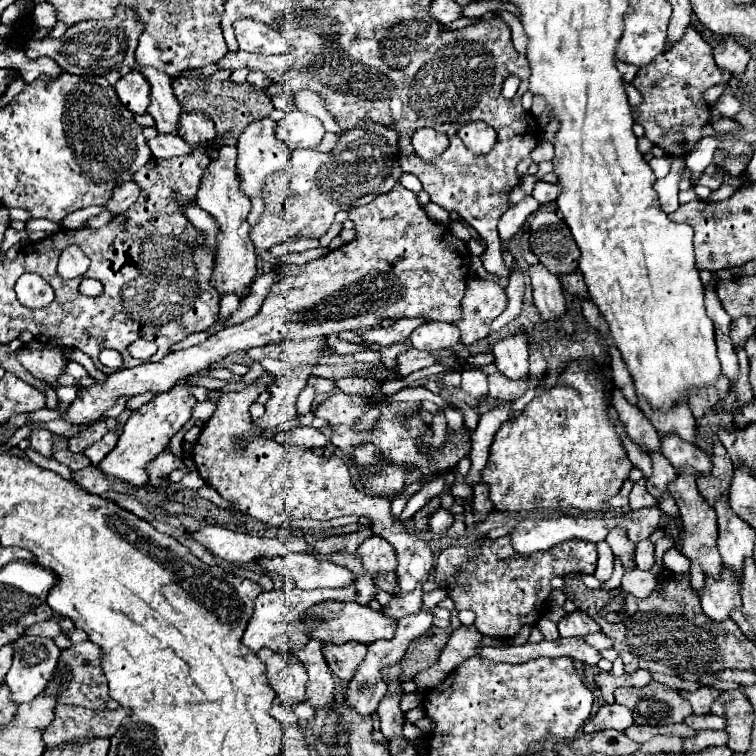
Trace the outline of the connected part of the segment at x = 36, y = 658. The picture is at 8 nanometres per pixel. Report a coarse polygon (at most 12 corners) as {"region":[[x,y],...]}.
{"region":[[22,636],[6,676],[12,700],[32,702],[52,678],[60,648]]}

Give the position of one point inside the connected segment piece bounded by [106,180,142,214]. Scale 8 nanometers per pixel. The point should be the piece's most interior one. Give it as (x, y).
(126, 194)

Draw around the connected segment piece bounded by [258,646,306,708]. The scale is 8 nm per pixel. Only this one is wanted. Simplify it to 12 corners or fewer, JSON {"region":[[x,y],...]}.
{"region":[[266,646],[276,698],[288,708],[302,702],[306,670],[296,656]]}

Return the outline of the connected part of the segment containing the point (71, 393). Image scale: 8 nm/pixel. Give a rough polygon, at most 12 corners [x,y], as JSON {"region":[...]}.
{"region":[[80,383],[58,386],[56,393],[61,406],[61,419],[78,395]]}

